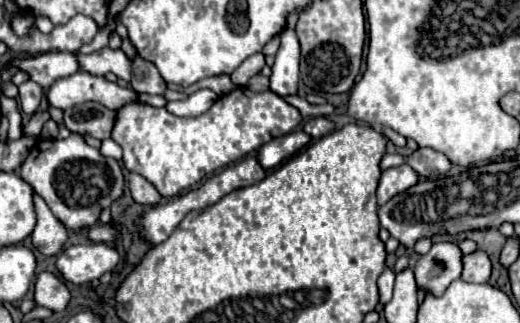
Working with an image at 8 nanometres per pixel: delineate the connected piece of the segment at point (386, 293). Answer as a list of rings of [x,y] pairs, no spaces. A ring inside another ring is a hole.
[[[387,267],[387,269],[381,273],[381,277],[379,277],[377,285],[379,285],[381,303],[385,305],[385,303],[387,303],[387,301],[391,301],[391,297],[393,297],[393,285],[395,285],[395,273],[393,273],[393,269],[389,269],[389,267]]]

